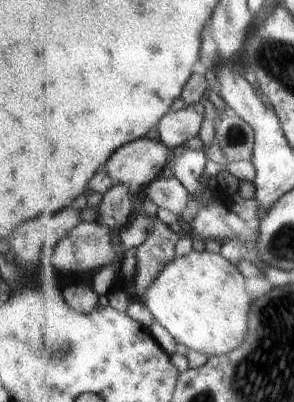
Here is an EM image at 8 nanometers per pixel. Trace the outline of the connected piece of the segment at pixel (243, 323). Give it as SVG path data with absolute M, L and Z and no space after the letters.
M196 251L178 257L172 261L156 279L156 283L144 293L145 304L152 311L155 320L166 328L174 338L189 349L194 349L208 357L213 355L228 355L244 341L248 327L250 327L250 311L252 311L252 297L246 289L248 276L240 273L235 263L224 257L221 252L214 253Z

